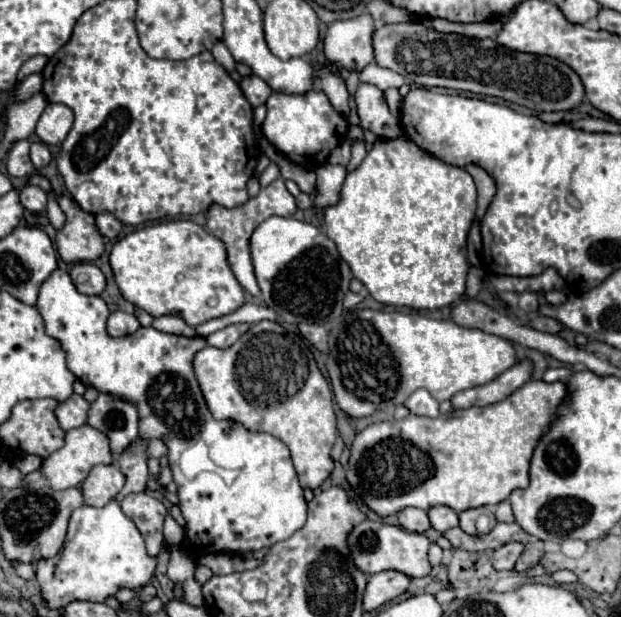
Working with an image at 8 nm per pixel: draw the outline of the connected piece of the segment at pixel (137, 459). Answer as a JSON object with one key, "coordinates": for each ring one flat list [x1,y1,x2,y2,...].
{"coordinates":[[141,441,141,443,137,443,137,447,131,447,129,451,125,451,125,455,121,455,121,459,117,459,117,465,121,467,121,473,127,479,125,487,115,497,117,501,121,501,129,493,145,491,145,483,147,483,147,475,149,475,145,441]]}

